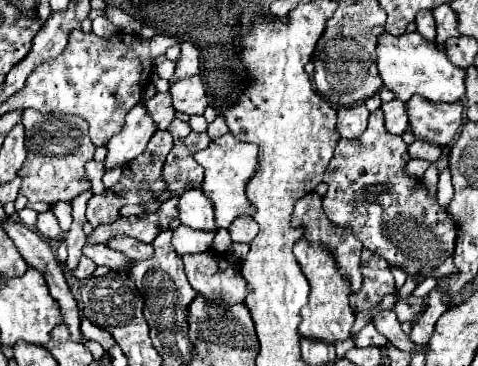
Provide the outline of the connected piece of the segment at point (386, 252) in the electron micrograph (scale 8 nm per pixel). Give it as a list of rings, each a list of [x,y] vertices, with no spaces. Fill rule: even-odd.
[[[376,109],[370,113],[368,129],[358,139],[340,139],[332,161],[328,163],[328,169],[324,173],[324,183],[328,185],[328,193],[322,197],[324,213],[330,221],[336,225],[350,225],[354,235],[364,243],[366,249],[372,253],[378,253],[382,259],[386,259],[392,267],[400,267],[406,271],[406,275],[422,275],[420,281],[426,277],[434,277],[440,281],[446,277],[446,273],[454,273],[454,237],[458,235],[458,229],[454,229],[454,221],[450,221],[450,213],[438,203],[436,197],[428,195],[426,185],[420,179],[412,179],[406,173],[406,161],[410,161],[406,153],[408,145],[402,141],[402,137],[392,135],[384,127],[384,113],[382,109]],[[370,185],[384,185],[386,189],[374,197],[362,193],[362,189],[370,189]]]

